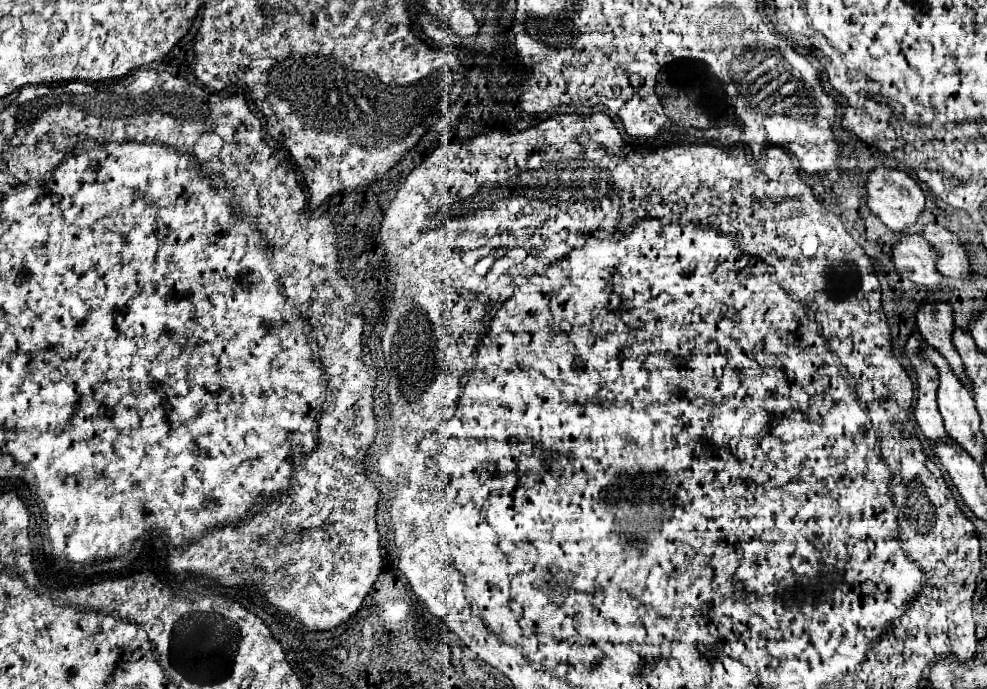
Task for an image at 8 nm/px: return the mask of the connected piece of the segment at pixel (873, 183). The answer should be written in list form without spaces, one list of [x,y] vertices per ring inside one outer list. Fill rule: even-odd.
[[[876,166],[866,172],[866,204],[894,232],[908,232],[924,210],[924,192],[906,172]]]

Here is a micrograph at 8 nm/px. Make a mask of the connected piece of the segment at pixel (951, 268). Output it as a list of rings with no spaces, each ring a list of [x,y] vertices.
[[[930,224],[922,230],[922,236],[932,244],[932,250],[938,252],[936,270],[942,276],[960,278],[960,276],[968,274],[968,270],[970,270],[968,268],[968,254],[962,248],[956,234],[948,232],[946,228]]]

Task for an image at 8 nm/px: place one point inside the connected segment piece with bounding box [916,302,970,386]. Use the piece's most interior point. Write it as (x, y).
(934, 319)

